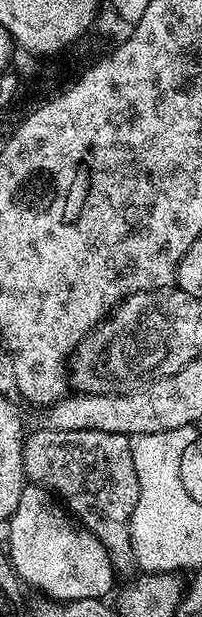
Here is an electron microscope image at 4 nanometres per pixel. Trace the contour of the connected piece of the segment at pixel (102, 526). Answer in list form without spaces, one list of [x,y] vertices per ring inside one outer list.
[[[42,427],[26,436],[23,447],[26,478],[56,494],[66,510],[105,544],[118,574],[135,565],[129,520],[139,499],[139,479],[135,475],[132,446],[128,436],[110,431]]]

